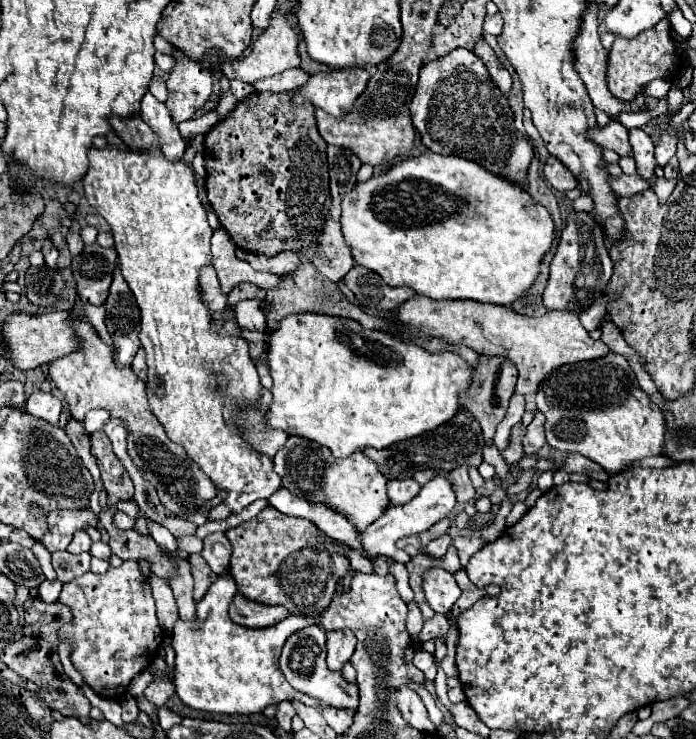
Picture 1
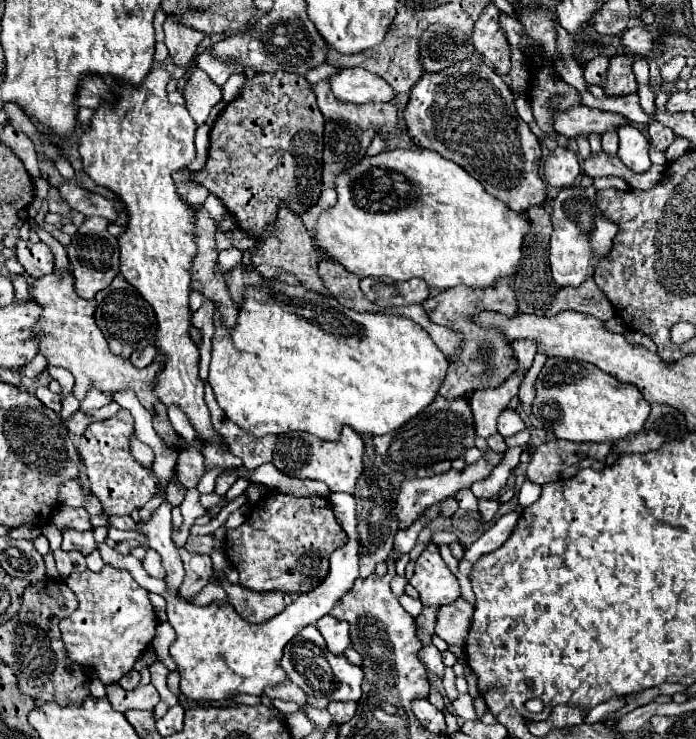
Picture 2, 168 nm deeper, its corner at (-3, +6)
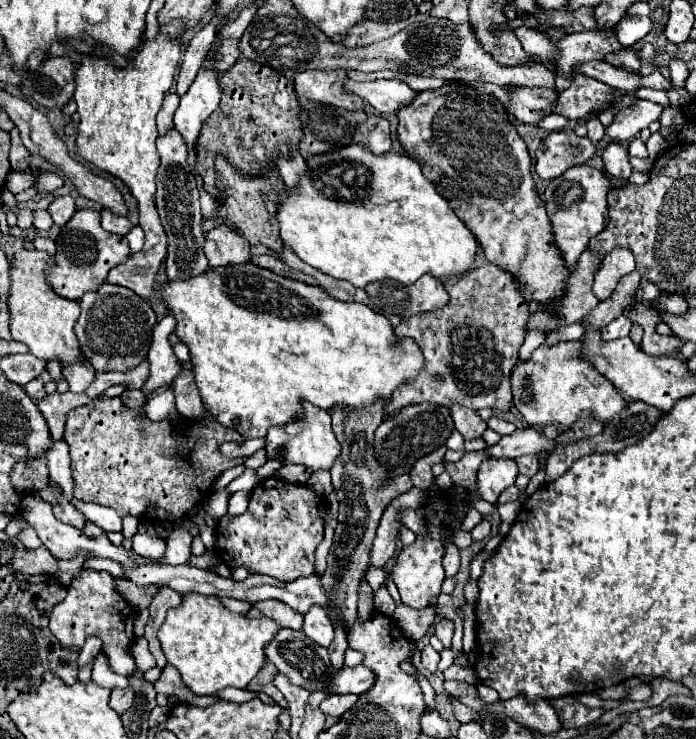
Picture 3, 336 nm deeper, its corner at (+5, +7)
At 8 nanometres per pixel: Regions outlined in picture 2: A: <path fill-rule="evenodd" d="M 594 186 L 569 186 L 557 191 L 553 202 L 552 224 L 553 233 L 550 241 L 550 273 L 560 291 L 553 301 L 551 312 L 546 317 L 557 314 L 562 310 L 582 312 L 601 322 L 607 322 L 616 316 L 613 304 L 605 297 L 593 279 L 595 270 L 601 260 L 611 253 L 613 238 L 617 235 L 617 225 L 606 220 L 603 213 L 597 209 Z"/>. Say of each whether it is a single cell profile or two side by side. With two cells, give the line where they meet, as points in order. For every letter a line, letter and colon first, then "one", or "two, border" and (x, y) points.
A: two, border (592, 278), (588, 278), (575, 288), (566, 286), (560, 289)

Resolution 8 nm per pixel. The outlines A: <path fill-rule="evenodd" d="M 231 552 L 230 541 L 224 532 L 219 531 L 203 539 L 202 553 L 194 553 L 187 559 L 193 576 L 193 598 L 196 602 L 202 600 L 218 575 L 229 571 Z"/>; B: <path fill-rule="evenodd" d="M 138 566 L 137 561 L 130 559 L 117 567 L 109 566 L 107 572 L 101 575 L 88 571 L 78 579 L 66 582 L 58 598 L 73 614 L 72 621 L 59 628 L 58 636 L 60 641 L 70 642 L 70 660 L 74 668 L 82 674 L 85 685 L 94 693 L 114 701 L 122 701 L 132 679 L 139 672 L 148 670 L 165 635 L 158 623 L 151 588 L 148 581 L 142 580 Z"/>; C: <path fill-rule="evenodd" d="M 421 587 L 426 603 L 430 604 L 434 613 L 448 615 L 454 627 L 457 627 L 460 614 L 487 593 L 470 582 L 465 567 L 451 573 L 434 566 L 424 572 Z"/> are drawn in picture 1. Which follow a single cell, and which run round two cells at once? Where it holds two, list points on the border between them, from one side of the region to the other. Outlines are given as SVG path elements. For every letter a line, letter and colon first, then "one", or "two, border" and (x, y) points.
A: two, border (201, 553), (201, 557), (217, 575)
B: one
C: two, border (453, 573), (460, 594), (449, 610), (448, 615)

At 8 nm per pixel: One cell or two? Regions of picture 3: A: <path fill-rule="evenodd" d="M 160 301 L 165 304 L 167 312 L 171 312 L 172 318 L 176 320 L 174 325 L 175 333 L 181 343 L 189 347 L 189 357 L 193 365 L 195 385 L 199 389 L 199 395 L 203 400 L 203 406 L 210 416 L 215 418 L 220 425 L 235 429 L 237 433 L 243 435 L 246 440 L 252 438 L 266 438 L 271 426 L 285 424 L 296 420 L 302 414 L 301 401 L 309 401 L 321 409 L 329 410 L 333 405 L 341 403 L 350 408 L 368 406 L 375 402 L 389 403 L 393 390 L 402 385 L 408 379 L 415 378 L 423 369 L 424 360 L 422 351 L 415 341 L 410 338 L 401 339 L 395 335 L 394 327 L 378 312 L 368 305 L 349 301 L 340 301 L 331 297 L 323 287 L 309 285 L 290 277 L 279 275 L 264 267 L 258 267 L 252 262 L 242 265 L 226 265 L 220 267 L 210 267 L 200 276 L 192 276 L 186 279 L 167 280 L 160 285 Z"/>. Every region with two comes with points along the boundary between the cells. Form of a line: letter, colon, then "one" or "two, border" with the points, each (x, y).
A: one

